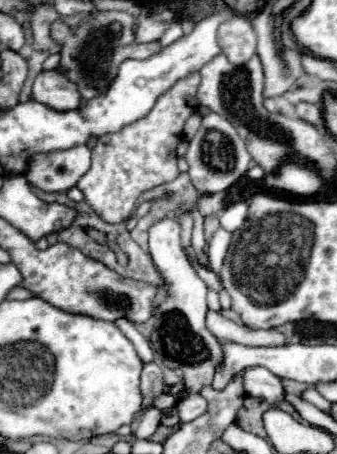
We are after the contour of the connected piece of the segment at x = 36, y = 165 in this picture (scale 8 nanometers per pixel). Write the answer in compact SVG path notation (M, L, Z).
M82 144L70 150L36 154L26 172L26 180L44 192L66 192L76 186L88 168L90 148Z

